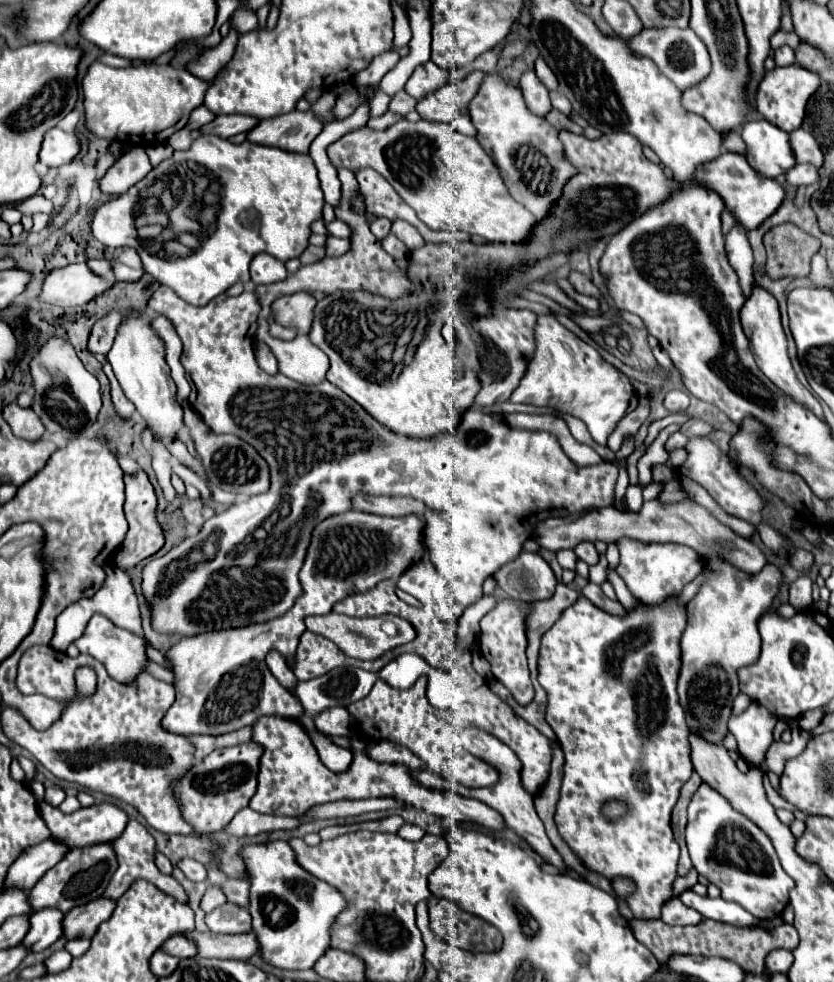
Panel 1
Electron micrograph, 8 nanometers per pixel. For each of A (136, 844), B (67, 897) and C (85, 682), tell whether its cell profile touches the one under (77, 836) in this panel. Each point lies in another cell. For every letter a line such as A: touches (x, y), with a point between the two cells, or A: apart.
A: touches (122, 831)
B: touches (91, 844)
C: apart

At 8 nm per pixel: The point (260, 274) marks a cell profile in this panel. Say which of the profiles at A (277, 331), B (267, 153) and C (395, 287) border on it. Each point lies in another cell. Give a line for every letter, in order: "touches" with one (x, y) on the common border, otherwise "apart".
A: apart
B: touches (259, 254)
C: touches (270, 283)

